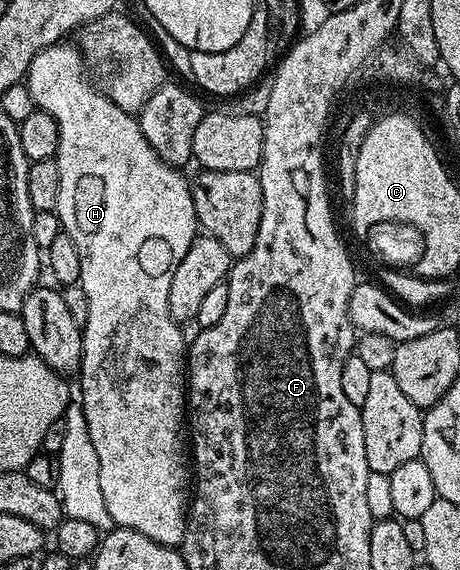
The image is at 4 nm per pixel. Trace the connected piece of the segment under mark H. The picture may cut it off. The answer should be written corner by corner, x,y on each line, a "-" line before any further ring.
59,42
51,48
44,49
30,64
24,85
34,100
35,109
48,113
58,124
60,142
58,143
57,162
60,170
60,202
58,203
58,221
62,223
62,231
66,232
72,242
76,242
76,250
80,250
80,283
84,294
88,294
88,322
81,325
82,329
82,397
80,403
84,410
84,418
88,422
88,432
92,438
92,446
96,450
96,458
100,458
100,487
104,493
104,502
108,505
108,514
112,514
115,525
119,528
136,530
144,534
144,538
152,538
152,542
160,542
169,548
178,548
186,533
186,517
188,501
192,496
192,464
188,459
188,448
184,443
184,425
188,420
188,380
178,373
178,348
180,349
181,327
170,316
168,310
168,286
172,286
172,274
176,274
176,266
180,266
180,258
188,254
200,229
196,218
196,206
190,193
191,181
185,180
179,169
165,164
152,150
148,138
140,130
137,119
131,113
120,110
116,102
112,102
104,93
94,87
82,63
82,53
70,42

